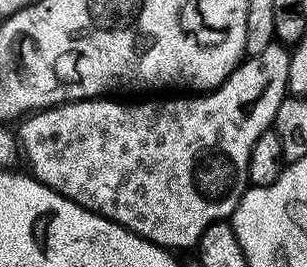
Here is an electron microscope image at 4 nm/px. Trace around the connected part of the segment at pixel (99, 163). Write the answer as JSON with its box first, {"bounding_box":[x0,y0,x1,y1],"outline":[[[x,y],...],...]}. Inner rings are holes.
{"bounding_box":[17,41,291,249],"outline":[[[276,41],[265,49],[265,53],[244,58],[235,71],[220,87],[206,93],[188,94],[188,99],[147,99],[144,103],[118,103],[115,97],[100,97],[97,99],[74,99],[71,103],[61,103],[57,107],[46,107],[44,111],[33,111],[18,124],[17,138],[21,148],[22,158],[27,159],[30,174],[53,189],[58,195],[63,195],[69,201],[81,205],[90,211],[96,211],[101,217],[121,225],[126,231],[132,231],[142,239],[148,239],[158,247],[176,249],[175,247],[194,248],[198,244],[201,233],[209,229],[209,225],[230,220],[244,191],[249,186],[249,153],[253,153],[253,145],[261,133],[272,130],[277,109],[281,109],[281,101],[287,98],[287,82],[289,81],[289,61],[291,51],[284,44]]]}

